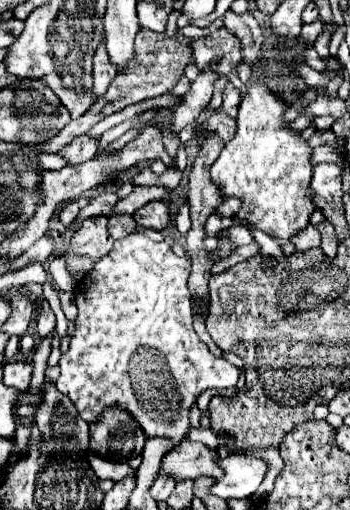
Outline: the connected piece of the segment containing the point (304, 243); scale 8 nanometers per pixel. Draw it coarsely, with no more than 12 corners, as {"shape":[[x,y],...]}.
{"shape":[[309,224],[293,244],[299,252],[317,248],[321,236],[315,226]]}

